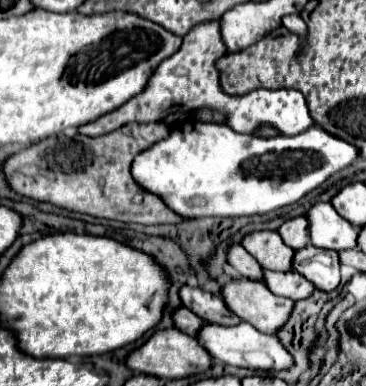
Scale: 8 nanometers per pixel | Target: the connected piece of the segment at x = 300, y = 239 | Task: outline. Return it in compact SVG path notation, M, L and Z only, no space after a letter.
M292 217L288 221L284 221L278 227L278 235L282 237L282 241L286 245L290 245L292 249L302 249L304 245L308 245L308 231L306 231L306 219L304 217Z

